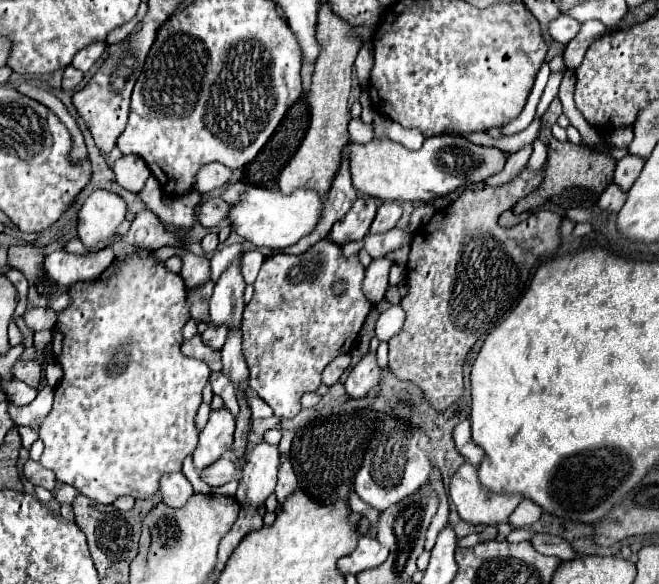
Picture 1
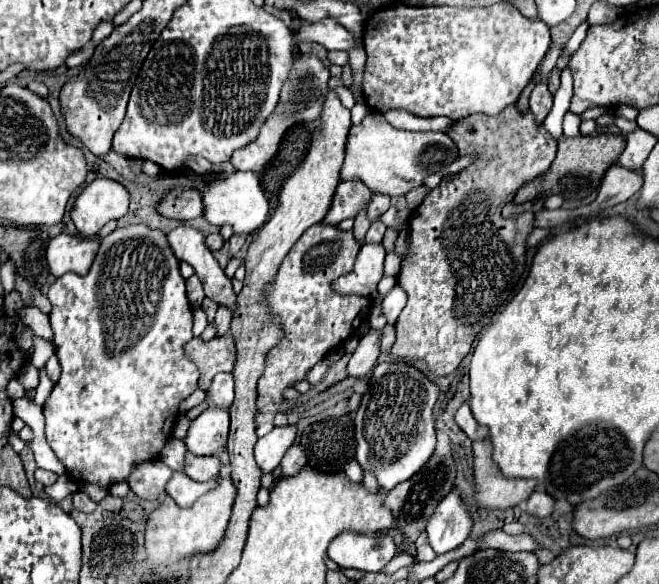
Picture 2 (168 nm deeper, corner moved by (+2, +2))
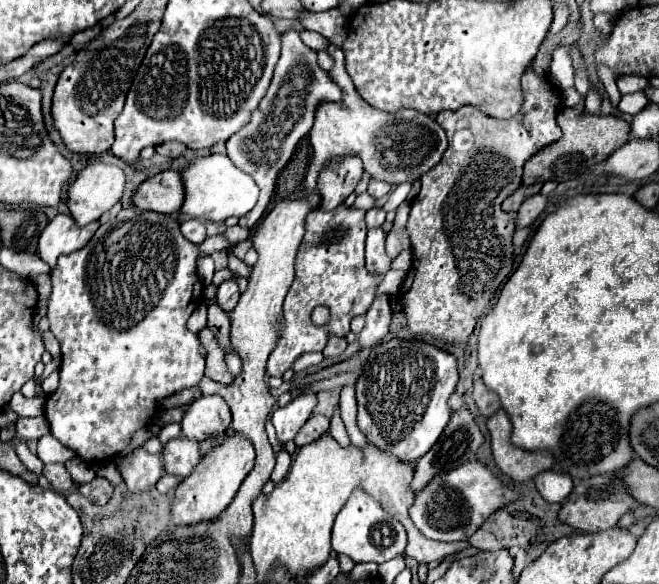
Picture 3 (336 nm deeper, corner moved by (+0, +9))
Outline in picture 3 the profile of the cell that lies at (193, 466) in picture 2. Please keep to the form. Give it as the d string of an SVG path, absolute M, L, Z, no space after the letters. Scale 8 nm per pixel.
M181 436L177 440L171 440L165 448L163 448L163 464L165 464L165 472L187 478L197 464L201 462L203 454L199 450L199 444Z

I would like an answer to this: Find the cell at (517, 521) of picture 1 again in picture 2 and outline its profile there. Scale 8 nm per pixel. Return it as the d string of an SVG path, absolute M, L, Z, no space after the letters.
M543 489L535 491L527 499L527 505L525 505L525 509L535 517L549 517L553 513L553 507L555 507L555 499L549 493L545 493Z

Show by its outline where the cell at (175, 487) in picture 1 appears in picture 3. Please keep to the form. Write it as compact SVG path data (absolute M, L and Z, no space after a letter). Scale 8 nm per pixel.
M137 448L121 468L121 476L131 492L151 490L157 480L165 474L161 454L147 454L143 448Z

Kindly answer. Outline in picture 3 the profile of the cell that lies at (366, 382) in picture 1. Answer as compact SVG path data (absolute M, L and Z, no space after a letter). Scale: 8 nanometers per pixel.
M389 296L375 298L369 312L365 314L365 328L359 334L361 348L373 348L383 342L391 324L391 306Z

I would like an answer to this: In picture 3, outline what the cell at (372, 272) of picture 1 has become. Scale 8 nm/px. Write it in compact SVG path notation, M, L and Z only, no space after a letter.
M381 228L369 230L365 243L365 268L371 274L385 274L391 260L385 254L385 234Z

